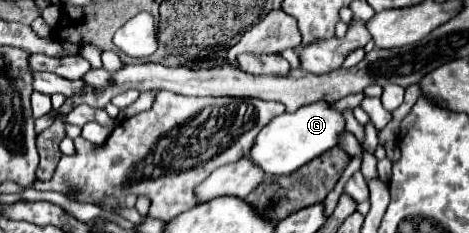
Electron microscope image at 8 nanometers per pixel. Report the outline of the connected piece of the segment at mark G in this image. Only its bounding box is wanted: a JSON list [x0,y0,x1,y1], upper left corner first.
[250,100,346,174]

